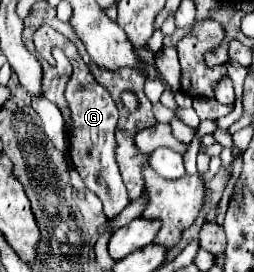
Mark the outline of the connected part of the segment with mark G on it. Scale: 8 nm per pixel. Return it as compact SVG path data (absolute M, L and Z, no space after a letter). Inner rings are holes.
M73 56L73 74L65 88L65 100L69 108L71 118L71 132L69 132L69 154L73 164L77 166L77 172L81 174L85 186L99 196L103 202L103 210L107 218L117 216L127 204L127 188L121 180L119 166L115 162L115 124L117 124L117 106L111 98L111 94L95 82L93 74L89 72L87 64L81 60L81 56ZM77 86L83 86L85 90L79 92Z

